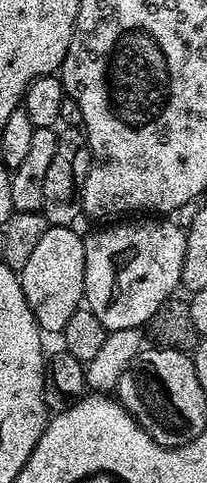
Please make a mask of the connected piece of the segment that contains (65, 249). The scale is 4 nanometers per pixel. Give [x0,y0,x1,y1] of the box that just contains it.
[19,225,85,334]

